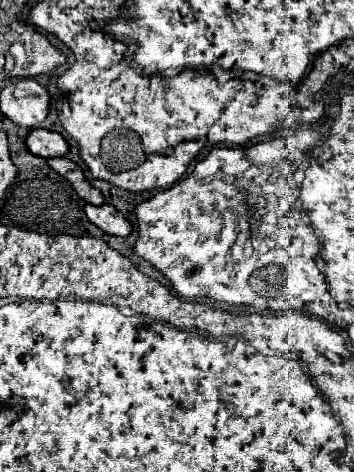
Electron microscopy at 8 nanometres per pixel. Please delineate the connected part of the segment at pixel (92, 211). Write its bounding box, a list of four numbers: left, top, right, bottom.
[85,203,131,237]

